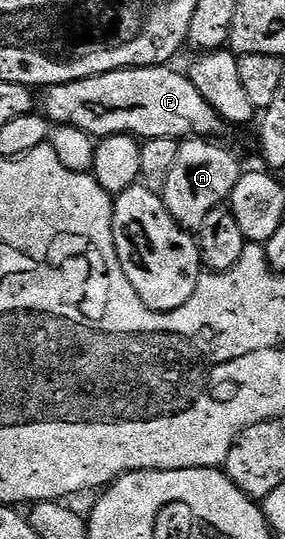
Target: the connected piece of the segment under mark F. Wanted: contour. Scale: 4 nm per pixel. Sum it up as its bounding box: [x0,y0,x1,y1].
[42,65,222,141]

